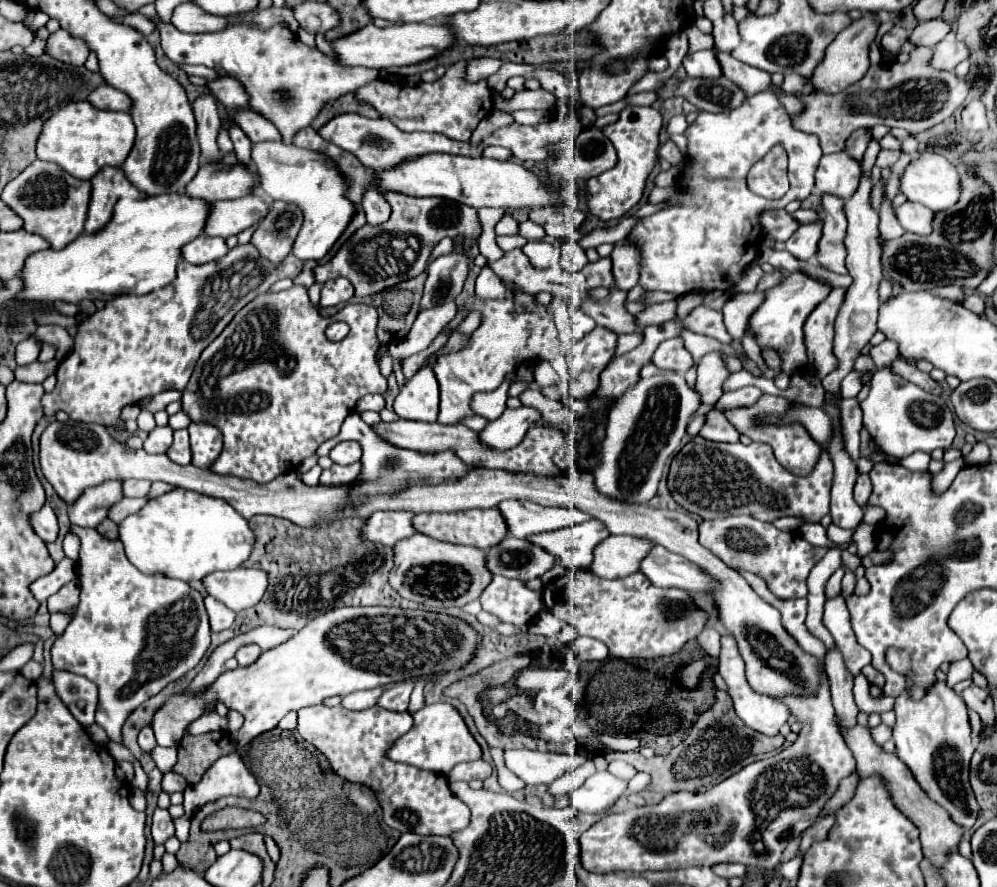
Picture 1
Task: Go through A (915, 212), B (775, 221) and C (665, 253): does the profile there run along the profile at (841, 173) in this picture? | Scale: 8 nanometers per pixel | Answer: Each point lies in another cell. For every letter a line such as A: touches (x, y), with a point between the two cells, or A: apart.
A: apart
B: apart
C: touches (814, 173)

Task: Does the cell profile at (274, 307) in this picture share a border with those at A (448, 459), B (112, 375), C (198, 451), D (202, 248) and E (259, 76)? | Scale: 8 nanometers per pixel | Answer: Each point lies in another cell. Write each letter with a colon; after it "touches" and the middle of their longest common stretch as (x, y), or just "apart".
A: touches (337, 433)
B: touches (218, 335)
C: touches (221, 436)
D: apart
E: apart

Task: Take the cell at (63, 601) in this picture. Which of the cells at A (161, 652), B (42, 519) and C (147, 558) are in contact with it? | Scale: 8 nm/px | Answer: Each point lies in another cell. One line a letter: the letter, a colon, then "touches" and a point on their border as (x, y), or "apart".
A: touches (79, 594)
B: apart
C: apart

